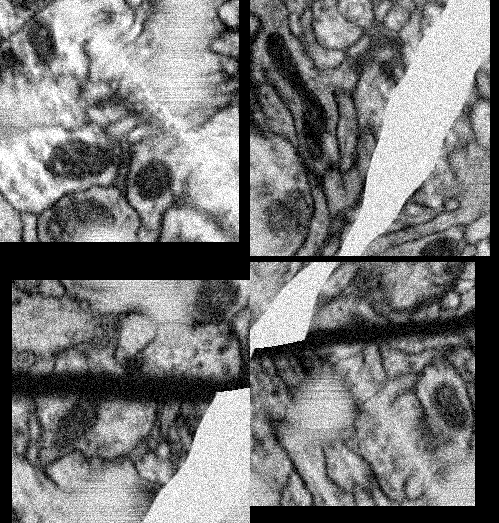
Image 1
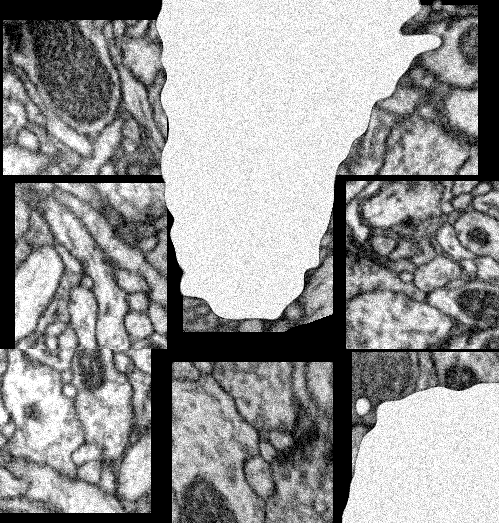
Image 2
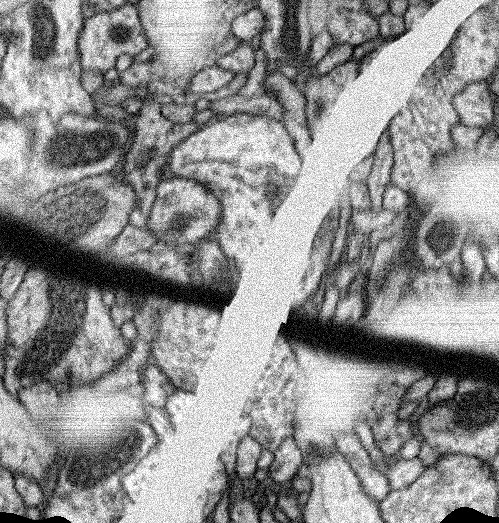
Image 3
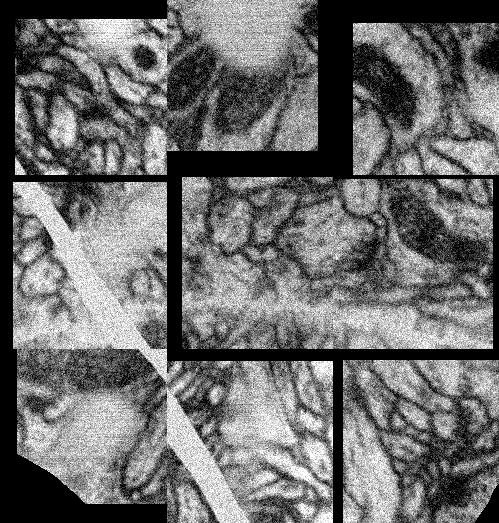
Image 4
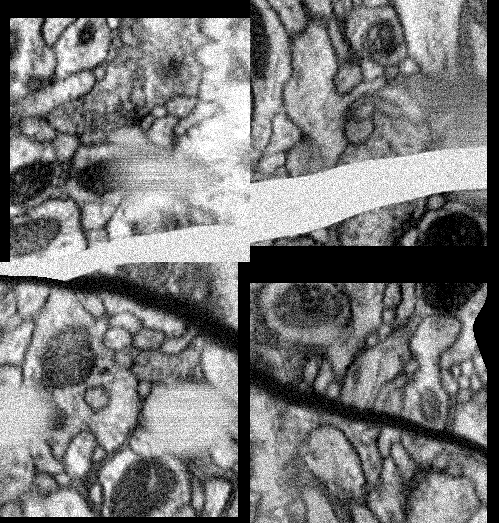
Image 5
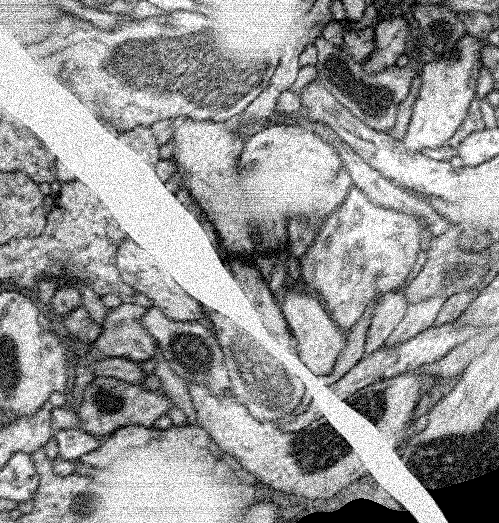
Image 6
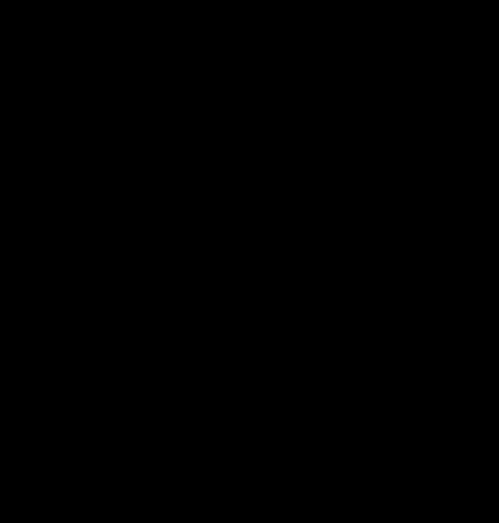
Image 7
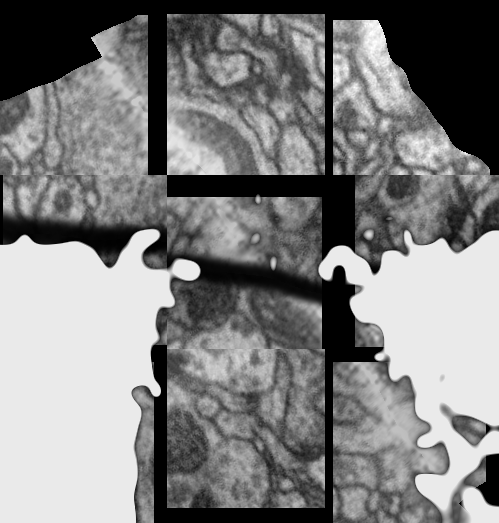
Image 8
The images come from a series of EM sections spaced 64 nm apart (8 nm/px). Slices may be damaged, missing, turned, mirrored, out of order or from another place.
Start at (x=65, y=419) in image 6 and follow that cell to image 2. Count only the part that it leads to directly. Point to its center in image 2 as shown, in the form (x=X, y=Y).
(x=459, y=203)

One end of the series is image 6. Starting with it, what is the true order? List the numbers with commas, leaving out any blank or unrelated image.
6, 2, 4, 3, 1, 8, 5

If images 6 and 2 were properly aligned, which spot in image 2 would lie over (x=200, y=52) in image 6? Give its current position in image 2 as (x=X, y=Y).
(x=54, y=53)

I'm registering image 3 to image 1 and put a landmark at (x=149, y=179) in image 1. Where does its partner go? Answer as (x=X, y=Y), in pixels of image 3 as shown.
(x=139, y=157)

